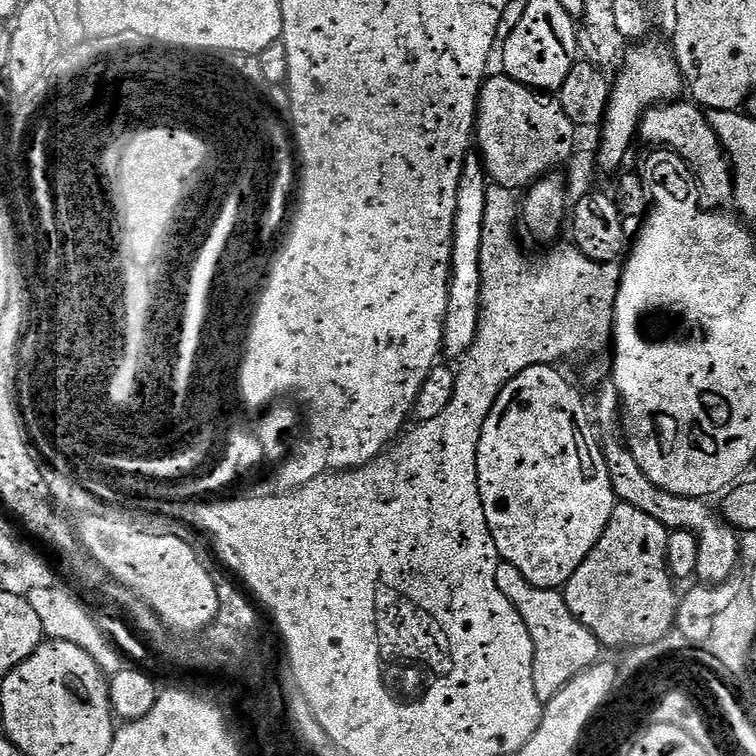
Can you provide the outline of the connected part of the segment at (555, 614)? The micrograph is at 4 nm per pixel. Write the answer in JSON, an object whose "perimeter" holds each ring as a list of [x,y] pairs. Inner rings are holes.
{"perimeter":[[[501,563],[498,566],[498,590],[514,602],[514,610],[522,614],[526,630],[530,630],[530,642],[534,642],[534,690],[541,702],[547,702],[561,692],[566,685],[601,659],[600,639],[566,606],[563,591],[555,588],[539,588],[522,575],[518,566]]]}

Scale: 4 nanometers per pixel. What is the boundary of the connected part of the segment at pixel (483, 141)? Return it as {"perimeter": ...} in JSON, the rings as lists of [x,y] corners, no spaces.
{"perimeter":[[[503,74],[489,75],[480,88],[474,144],[493,184],[513,190],[531,188],[559,164],[567,165],[573,159],[577,151],[576,135],[576,125],[566,118],[559,99],[551,95],[528,88]]]}

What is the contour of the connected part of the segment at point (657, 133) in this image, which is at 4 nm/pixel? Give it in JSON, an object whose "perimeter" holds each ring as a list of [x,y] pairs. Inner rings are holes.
{"perimeter":[[[682,101],[668,102],[645,112],[640,121],[639,141],[649,148],[663,148],[683,157],[697,180],[700,207],[707,212],[723,209],[735,197],[735,175],[728,153],[717,138],[707,113],[691,101]]]}

